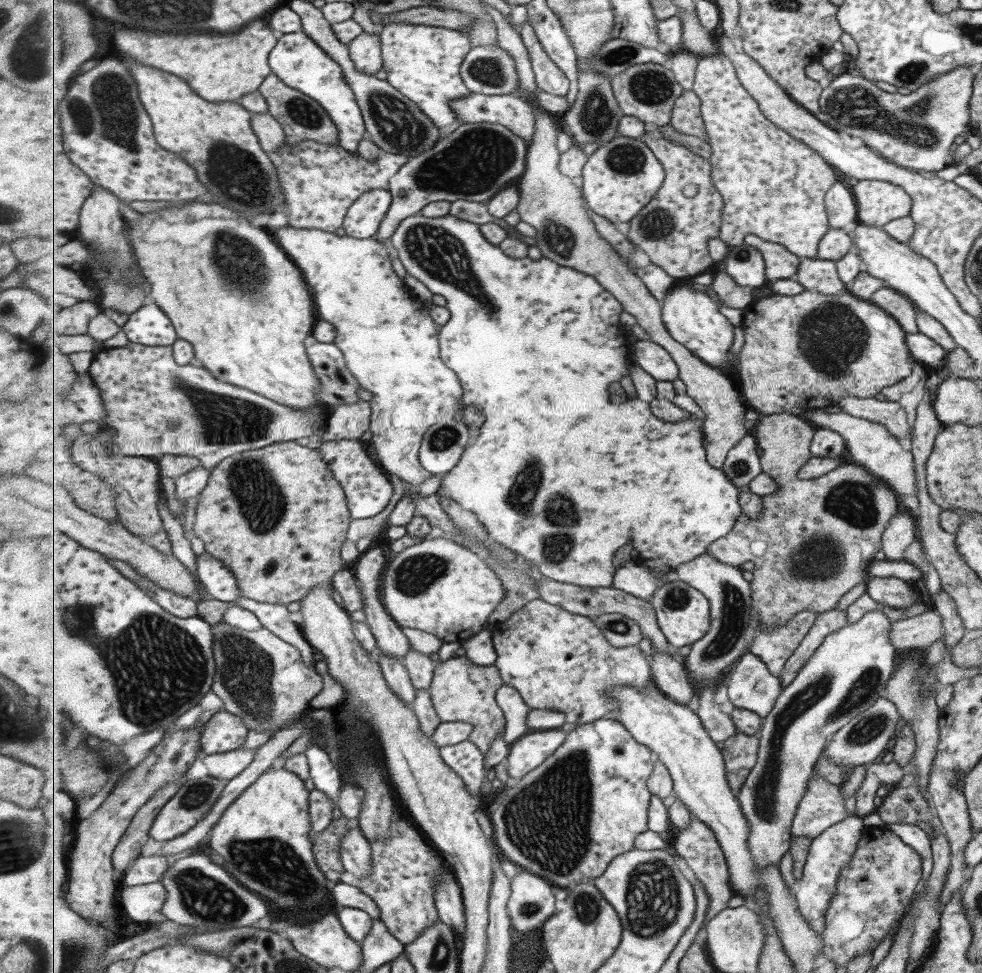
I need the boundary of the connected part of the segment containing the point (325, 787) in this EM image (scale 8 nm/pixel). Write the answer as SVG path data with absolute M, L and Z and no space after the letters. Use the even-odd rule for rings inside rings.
M313 745L306 750L305 754L309 759L313 784L337 801L344 786L342 772L331 762L328 753L325 749Z

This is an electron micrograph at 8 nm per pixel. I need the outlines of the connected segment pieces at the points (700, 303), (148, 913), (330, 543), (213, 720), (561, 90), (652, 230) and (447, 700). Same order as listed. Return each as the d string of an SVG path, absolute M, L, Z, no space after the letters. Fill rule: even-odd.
M683 282L683 284L675 285L668 296L663 300L663 320L666 327L670 330L672 337L675 340L684 344L691 352L694 352L701 360L704 360L710 366L713 366L721 371L725 372L727 375L734 376L733 370L730 370L732 366L732 358L730 357L730 350L732 346L736 343L736 332L735 327L719 310L719 303L711 298L709 294L705 291L696 291L691 287L689 282Z
M160 884L123 886L119 900L131 920L149 924L155 912L162 912L167 889Z
M295 441L230 456L212 470L205 491L198 498L194 535L203 542L206 552L232 568L243 596L273 604L300 602L318 584L331 583L346 566L341 548L348 540L354 518L347 494L333 474L319 448L301 446Z
M225 709L215 713L205 723L202 732L202 752L204 756L231 752L247 742L250 728L243 717Z
M527 21L523 22L518 33L522 36L522 42L527 48L537 89L557 96L567 96L569 94L569 80L561 72L561 68L543 50L533 26Z
M657 126L648 127L641 140L651 147L662 161L666 168L666 180L656 197L633 220L630 220L628 237L649 256L651 262L664 268L674 278L693 278L704 274L711 266L717 266L710 253L710 240L720 238L722 214L726 206L723 195L718 188L715 188L711 161L695 154L690 148L667 139Z
M467 655L453 657L436 665L433 682L430 686L432 701L442 722L470 722L473 732L468 738L474 742L483 755L491 750L493 740L506 730L506 714L498 703L498 690L506 682L497 664L483 666Z

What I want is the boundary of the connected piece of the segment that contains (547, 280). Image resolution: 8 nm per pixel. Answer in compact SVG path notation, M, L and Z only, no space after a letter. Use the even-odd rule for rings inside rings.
M450 212L440 217L417 214L406 218L400 222L390 246L409 275L421 280L435 295L447 299L451 318L440 330L442 359L462 380L465 404L474 404L486 416L485 424L479 429L479 436L468 445L458 466L445 474L437 496L453 498L466 510L477 513L494 543L523 556L550 579L589 588L613 586L617 569L615 552L629 542L638 551L639 562L643 566L662 572L660 584L663 585L676 580L677 570L682 564L706 554L711 544L734 530L742 515L739 487L733 484L723 469L715 468L708 460L706 447L703 448L704 421L691 417L676 423L665 422L657 418L648 403L640 400L637 395L632 399L627 397L622 404L611 404L609 386L613 382L621 382L626 376L631 377L630 356L633 344L630 341L630 328L621 326L623 303L599 284L595 276L579 272L576 268L564 267L543 256L538 260L527 256L511 258L499 246L486 239L480 224L463 220Z

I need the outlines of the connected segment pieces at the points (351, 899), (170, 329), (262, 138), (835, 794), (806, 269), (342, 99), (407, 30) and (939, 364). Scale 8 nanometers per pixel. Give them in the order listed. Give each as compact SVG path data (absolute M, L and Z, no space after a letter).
M341 882L330 885L330 897L333 897L342 907L358 908L368 912L374 920L382 920L382 912L374 898L364 893L359 887Z
M148 301L130 318L122 327L129 342L150 347L169 346L177 342L178 334L172 320L157 303Z
M255 113L252 115L252 125L255 134L263 150L268 154L276 153L285 143L288 137L282 124L270 113Z
M813 771L806 795L794 818L794 836L815 838L847 816L844 799L835 788L836 786L828 783L817 771Z
M816 257L802 259L795 279L807 290L824 295L839 295L846 292L847 286L839 280L837 265L832 260L819 260Z
M304 31L285 34L278 40L277 46L270 54L270 66L272 73L275 73L285 84L318 100L339 128L339 139L343 148L359 155L359 144L368 137L366 121L355 92L350 84L347 84L343 66L333 60L326 49L317 45L317 42Z
M389 23L382 26L378 33L386 79L414 100L435 121L437 128L459 122L450 104L471 93L462 78L463 62L472 49L468 36L455 29L407 23Z
M917 332L904 333L904 341L911 361L920 363L924 367L942 369L946 353L934 340Z

